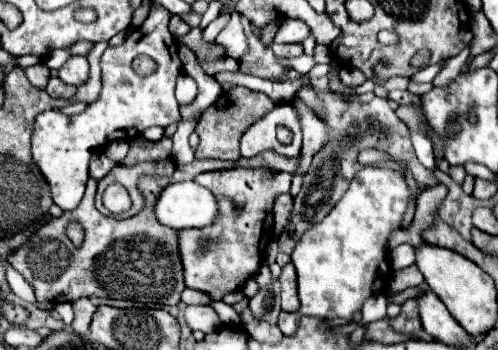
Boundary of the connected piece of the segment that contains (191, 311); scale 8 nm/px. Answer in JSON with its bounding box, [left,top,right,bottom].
[186,306,224,334]

